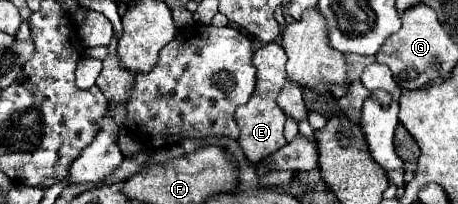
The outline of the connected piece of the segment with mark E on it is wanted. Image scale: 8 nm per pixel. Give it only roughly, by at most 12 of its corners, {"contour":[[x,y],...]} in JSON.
{"contour":[[275,41],[253,53],[257,85],[237,107],[239,141],[251,163],[287,143],[277,95],[285,55]]}

